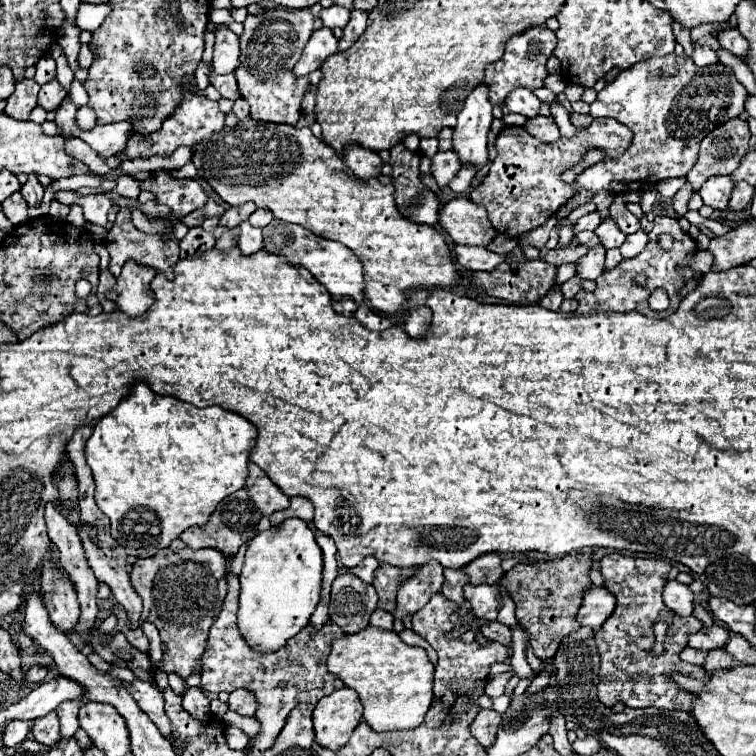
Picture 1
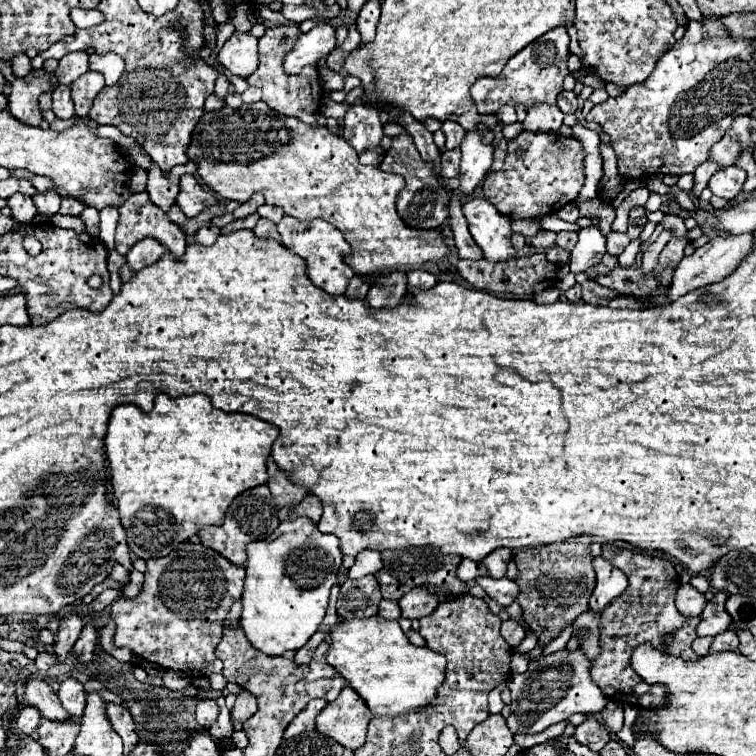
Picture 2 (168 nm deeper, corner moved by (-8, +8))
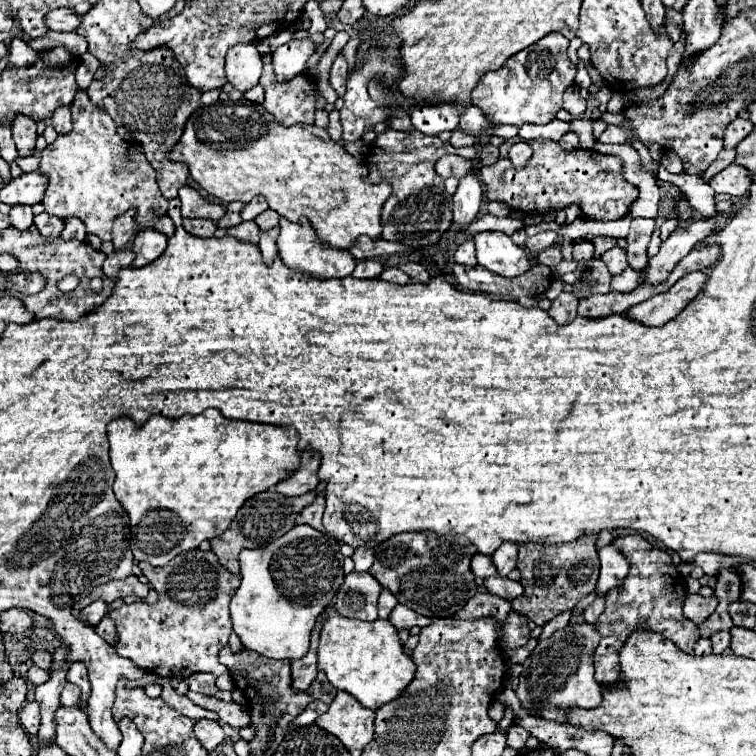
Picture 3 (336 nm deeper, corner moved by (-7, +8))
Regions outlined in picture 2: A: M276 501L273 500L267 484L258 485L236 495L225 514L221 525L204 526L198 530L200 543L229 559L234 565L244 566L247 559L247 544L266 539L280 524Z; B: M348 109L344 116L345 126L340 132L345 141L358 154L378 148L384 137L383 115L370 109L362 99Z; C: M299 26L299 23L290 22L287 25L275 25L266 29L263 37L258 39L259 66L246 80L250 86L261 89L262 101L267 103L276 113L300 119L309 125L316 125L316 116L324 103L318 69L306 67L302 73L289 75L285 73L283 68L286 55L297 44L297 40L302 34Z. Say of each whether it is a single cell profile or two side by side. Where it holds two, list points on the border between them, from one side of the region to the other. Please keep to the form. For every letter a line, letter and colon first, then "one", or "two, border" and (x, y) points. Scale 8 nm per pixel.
A: one
B: one
C: one

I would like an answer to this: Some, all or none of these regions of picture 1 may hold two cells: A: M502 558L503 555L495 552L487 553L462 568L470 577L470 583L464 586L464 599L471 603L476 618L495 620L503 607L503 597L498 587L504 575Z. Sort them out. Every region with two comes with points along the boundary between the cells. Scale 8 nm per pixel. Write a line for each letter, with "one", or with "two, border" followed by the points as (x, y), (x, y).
A: two, border (470, 583), (477, 585), (485, 583), (497, 586)

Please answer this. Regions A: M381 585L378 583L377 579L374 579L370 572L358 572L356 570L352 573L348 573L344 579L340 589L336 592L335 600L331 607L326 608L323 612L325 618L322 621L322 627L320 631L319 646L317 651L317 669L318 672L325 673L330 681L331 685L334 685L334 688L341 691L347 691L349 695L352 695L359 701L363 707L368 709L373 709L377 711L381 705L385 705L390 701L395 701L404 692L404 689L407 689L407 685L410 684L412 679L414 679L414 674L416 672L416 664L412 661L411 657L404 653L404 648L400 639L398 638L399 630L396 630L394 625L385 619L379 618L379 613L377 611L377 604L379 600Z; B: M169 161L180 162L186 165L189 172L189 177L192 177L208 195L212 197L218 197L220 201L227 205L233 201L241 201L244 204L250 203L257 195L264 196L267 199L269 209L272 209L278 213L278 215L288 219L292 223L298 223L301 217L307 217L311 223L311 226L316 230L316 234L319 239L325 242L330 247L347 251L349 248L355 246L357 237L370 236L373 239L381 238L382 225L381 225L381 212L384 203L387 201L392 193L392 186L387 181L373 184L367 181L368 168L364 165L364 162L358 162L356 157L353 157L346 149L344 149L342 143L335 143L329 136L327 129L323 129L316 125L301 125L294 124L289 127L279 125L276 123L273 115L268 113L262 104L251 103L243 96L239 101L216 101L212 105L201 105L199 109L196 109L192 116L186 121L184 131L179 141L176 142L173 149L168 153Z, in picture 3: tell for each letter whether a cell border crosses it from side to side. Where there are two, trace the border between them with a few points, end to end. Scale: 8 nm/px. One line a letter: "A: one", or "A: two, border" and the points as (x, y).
A: two, border (332, 606), (344, 616), (360, 618), (364, 621), (379, 618)
B: one

